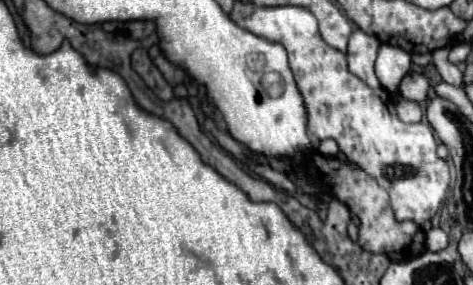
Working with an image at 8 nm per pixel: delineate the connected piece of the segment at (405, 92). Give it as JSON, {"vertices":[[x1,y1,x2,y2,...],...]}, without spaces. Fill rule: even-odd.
{"vertices":[[410,71,402,81,400,81,400,95,408,101,424,101,428,97,430,89,430,79,422,71]]}

